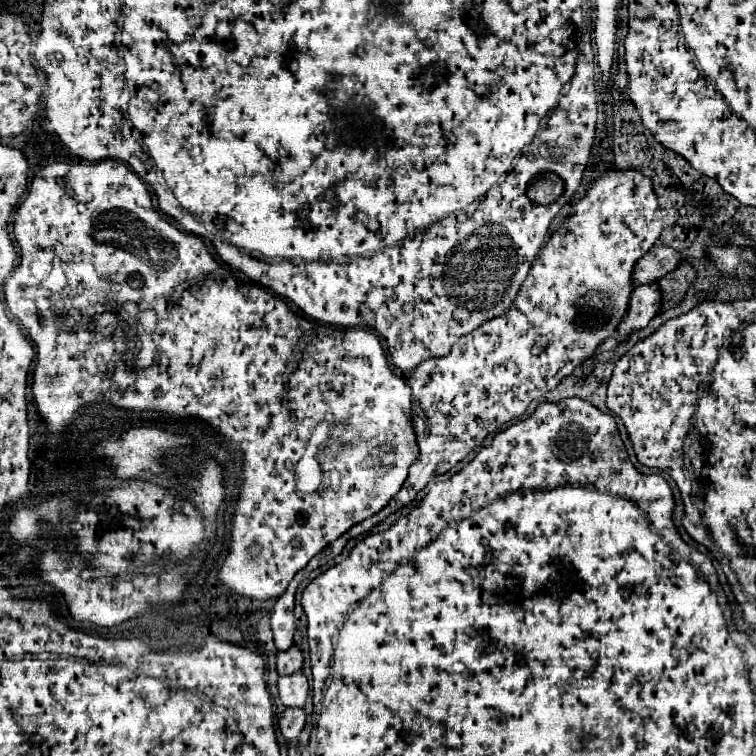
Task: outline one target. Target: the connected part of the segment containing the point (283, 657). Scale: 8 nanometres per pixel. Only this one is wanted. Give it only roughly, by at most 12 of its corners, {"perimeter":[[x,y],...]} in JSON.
{"perimeter":[[298,646],[276,654],[278,676],[290,676],[302,668]]}

